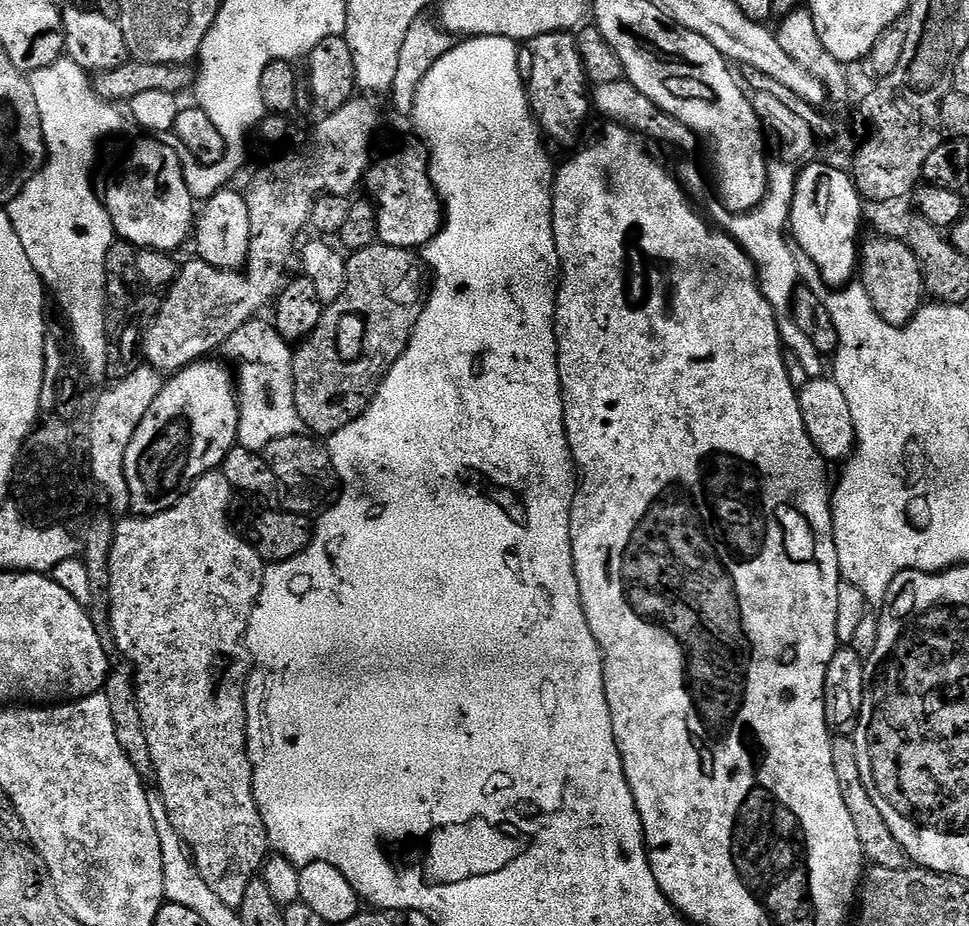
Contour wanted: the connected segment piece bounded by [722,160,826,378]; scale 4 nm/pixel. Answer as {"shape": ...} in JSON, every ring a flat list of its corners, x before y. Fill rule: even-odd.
{"shape":[[777,161,769,167,768,193,758,208,741,214,725,215,723,229,728,235,735,238,740,247,751,258,752,264,756,268,756,278,766,302,776,315,776,325,780,331,780,339,783,347,789,353,792,352,800,359,800,364,804,367,805,377,820,378,826,372,825,357,820,355,820,351,798,330,798,322,794,320,792,313,792,299,800,284,798,266,796,266,792,244,787,228,791,221,793,210,793,198,796,193,797,167,793,163],[825,364,825,368,824,368]]}

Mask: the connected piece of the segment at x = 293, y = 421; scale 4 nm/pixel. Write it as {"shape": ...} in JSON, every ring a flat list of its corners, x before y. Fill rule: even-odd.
{"shape":[[253,318,235,332,222,349,236,363,234,380,240,401,240,429,236,435,239,447,263,453,270,442,287,436,299,436,305,431,294,398,292,377,293,349,289,341,278,334,275,323]]}

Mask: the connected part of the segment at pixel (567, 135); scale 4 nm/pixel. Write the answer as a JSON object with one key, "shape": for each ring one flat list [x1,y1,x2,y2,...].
{"shape":[[551,32,527,41,520,53,520,75,524,78,524,86,528,89,528,100,532,103,532,112,540,122,543,135,549,141,557,140,560,144,574,143,588,120,588,111,591,113,594,108,588,75,578,54,576,36,572,32]]}

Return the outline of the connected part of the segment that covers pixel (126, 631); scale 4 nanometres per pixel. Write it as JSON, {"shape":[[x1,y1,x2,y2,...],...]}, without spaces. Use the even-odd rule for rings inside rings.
{"shape":[[217,470,214,472,207,472,202,478,198,478,198,482,194,482,194,486,189,490,183,498,175,504,170,510,166,510,162,514,154,514,153,516,138,516,135,514,129,515,129,520,124,520,115,525,116,533,114,534,113,549,110,550,109,558,109,586,108,586,108,598,109,598,109,616,112,621,112,640,114,644,120,647,120,652,129,660,130,663,136,667,134,669,134,679,136,685,136,694,138,702,138,710,141,711,142,726,145,727,145,736,150,746,150,754,153,756,153,770,155,772,154,784,155,787,162,794,162,802,166,802,166,810,168,811,168,817,170,822,174,826,174,830,180,836,181,841,185,845,188,844,192,847,192,856,196,859,195,871,206,882,206,886,210,886,210,890,214,890,214,894,218,894,218,898,222,902,226,902,231,908,239,909,242,898,246,898,246,886,251,880,257,879,258,873,263,869,266,863,266,857,270,852,270,845,268,843,268,831,266,826,262,822,262,814,258,810,256,805,256,799,254,798,254,786,252,785,252,764,248,760,248,732,244,729,246,726,246,706,244,705,244,689,248,683,248,673,250,671,250,653,248,651,247,639,248,639,248,623,252,617,252,611,256,605,256,599,258,594,262,590,264,585,264,570,266,562,263,558,256,553,255,548,247,539,244,540,235,532,234,529,228,525,228,507,232,504,232,496,234,497,234,489,230,486,230,482,226,478,226,474,223,470]]}

